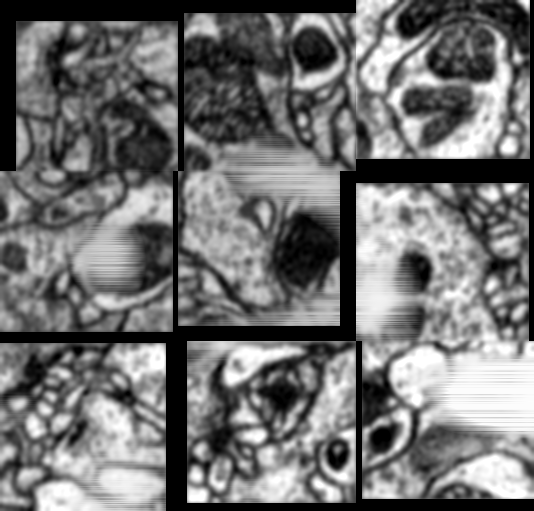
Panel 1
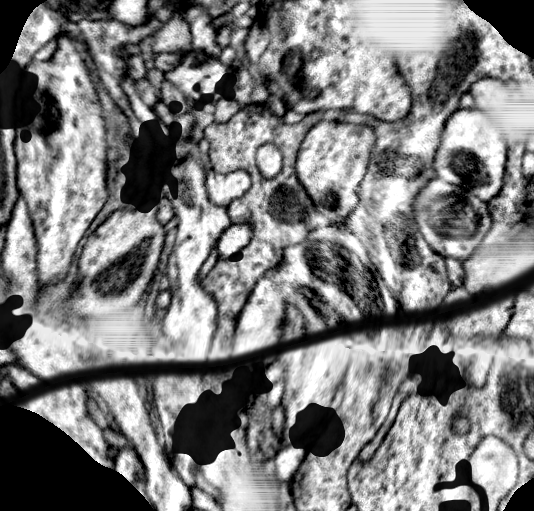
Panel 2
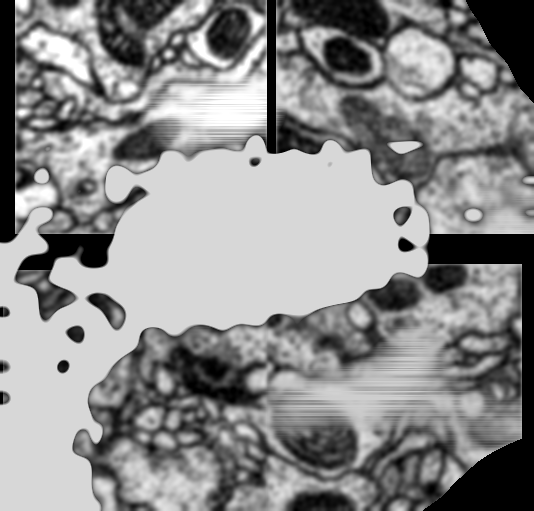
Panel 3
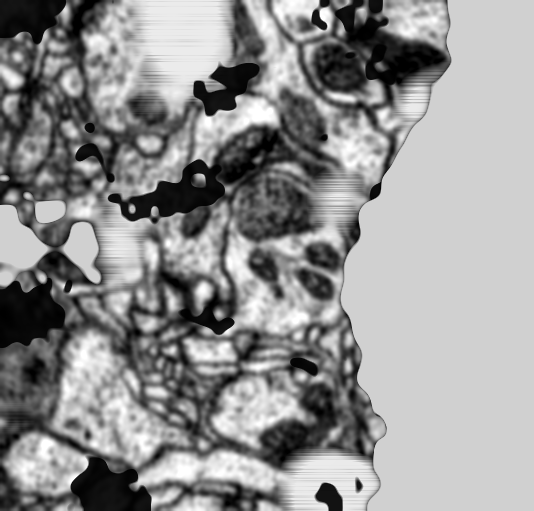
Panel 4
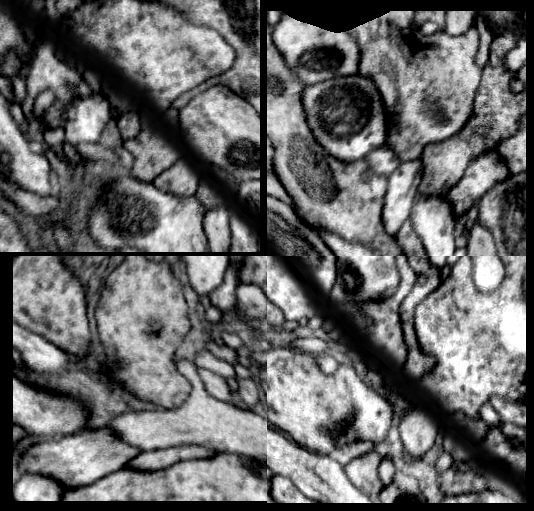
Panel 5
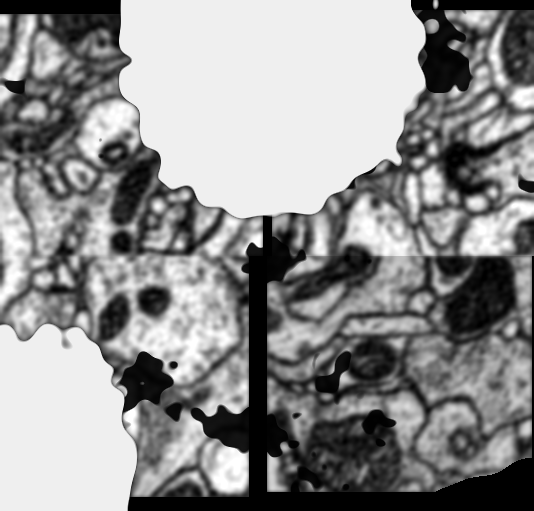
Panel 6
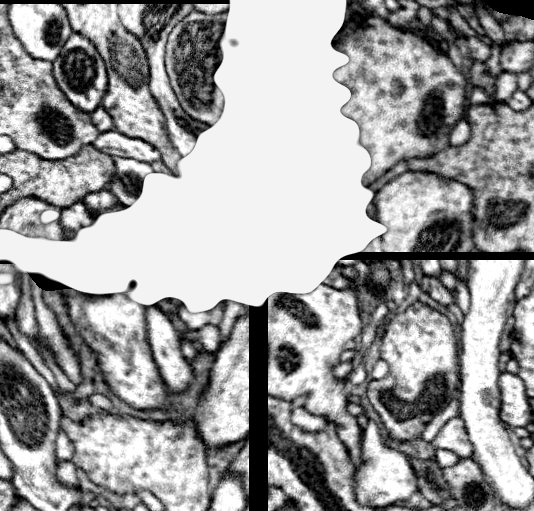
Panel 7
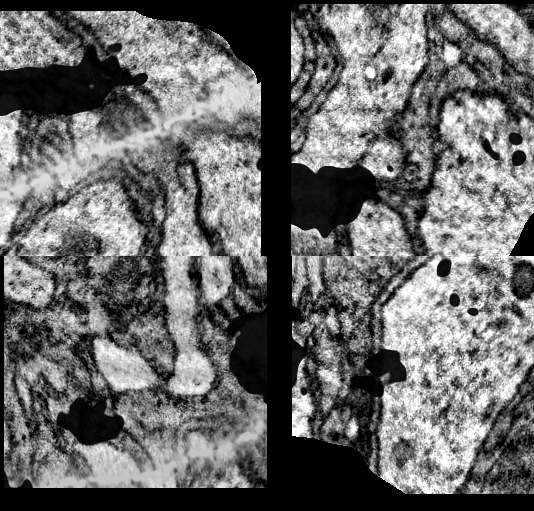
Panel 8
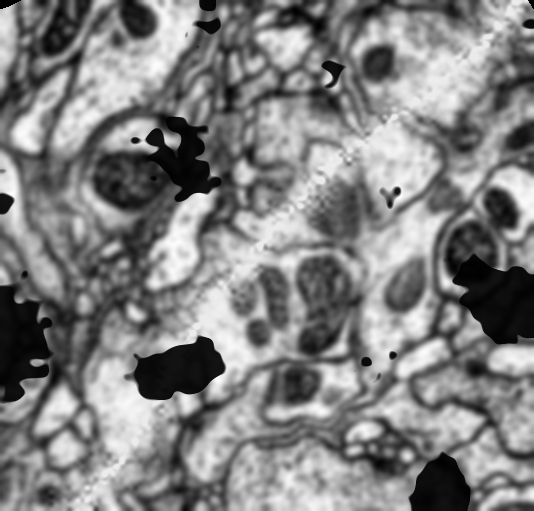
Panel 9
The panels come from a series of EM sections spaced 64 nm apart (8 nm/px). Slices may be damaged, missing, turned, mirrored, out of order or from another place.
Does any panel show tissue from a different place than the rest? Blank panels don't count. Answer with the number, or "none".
8

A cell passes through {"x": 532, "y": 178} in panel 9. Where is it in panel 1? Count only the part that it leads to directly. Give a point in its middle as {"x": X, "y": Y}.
{"x": 420, "y": 377}

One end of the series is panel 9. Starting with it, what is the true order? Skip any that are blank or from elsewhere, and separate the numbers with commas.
9, 2, 5, 7, 4, 6, 3, 1

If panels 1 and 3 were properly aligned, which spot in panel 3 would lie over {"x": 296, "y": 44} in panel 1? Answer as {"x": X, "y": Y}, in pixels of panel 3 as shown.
{"x": 226, "y": 15}

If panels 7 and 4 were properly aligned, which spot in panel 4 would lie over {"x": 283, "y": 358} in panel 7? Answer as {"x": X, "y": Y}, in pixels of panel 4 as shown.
{"x": 317, "y": 281}

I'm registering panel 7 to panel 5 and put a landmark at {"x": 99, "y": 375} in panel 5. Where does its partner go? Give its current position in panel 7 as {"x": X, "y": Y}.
{"x": 188, "y": 435}

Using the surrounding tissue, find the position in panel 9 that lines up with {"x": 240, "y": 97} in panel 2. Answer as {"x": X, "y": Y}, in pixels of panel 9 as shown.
{"x": 313, "y": 76}

